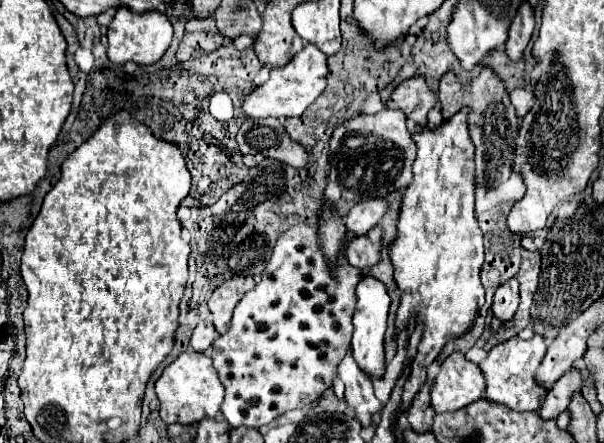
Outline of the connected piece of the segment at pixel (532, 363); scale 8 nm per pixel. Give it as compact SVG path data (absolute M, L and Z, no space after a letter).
M533 336L531 340L513 338L499 346L495 346L487 358L479 364L485 374L485 398L497 404L505 404L513 410L539 410L543 404L543 398L547 396L547 388L539 386L535 380L535 372L539 368L539 362L543 362L543 356L547 352L547 344L543 336Z

